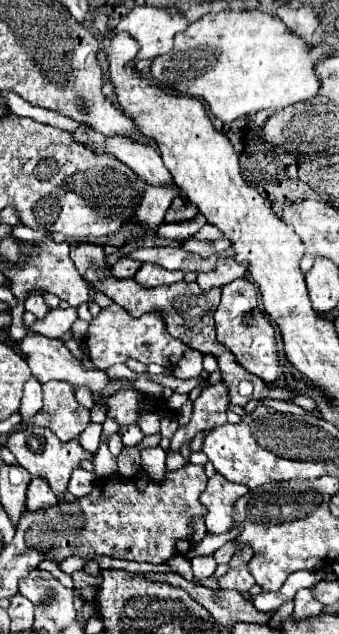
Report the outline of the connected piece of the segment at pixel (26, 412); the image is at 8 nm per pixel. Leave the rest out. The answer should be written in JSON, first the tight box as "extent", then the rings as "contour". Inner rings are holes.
{"extent":[17,378,41,428],"contour":[[[29,378],[27,384],[23,386],[23,398],[19,406],[21,422],[17,428],[25,428],[27,422],[37,414],[39,406],[41,406],[41,384],[37,382],[37,378]]]}

